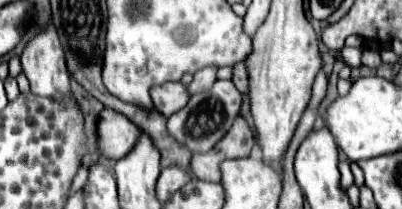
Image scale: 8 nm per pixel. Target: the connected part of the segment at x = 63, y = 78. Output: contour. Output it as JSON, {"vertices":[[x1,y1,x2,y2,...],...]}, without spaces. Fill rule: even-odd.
{"vertices":[[52,25,26,45,20,61,22,71,30,81,30,91,34,95,52,101,72,99,70,75,64,63,64,51]]}

